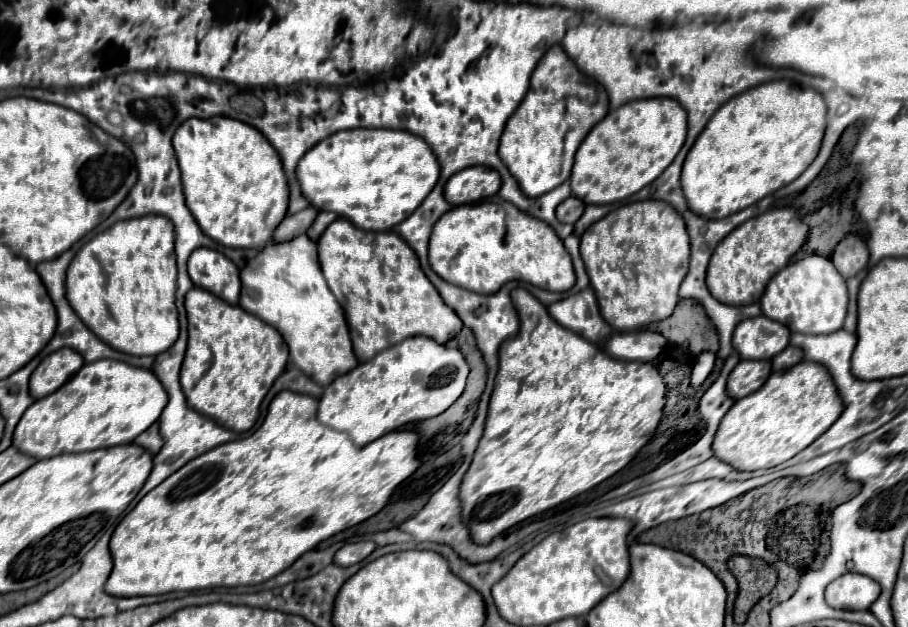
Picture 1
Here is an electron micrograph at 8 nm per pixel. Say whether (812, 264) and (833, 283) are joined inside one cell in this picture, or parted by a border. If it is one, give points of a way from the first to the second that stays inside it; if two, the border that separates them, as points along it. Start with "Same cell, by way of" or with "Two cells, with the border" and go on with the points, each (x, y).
Same cell, by way of (827, 268)

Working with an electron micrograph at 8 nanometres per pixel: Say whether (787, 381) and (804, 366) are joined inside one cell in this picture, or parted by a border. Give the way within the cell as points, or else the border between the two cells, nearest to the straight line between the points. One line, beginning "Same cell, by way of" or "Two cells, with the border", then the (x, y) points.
Same cell, by way of (795, 374)

